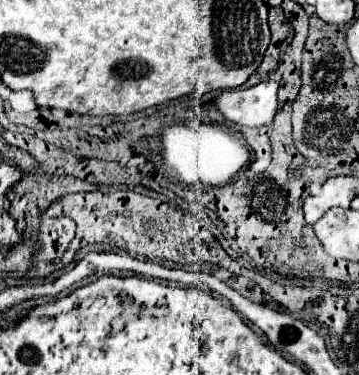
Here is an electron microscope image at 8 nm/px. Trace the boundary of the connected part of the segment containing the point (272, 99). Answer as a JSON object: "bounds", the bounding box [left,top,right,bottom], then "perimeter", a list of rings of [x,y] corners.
{"bounds":[215,80,279,126],"perimeter":[[[273,80],[261,82],[253,88],[225,90],[217,96],[215,104],[219,112],[239,126],[269,126],[277,114],[279,84]]]}

